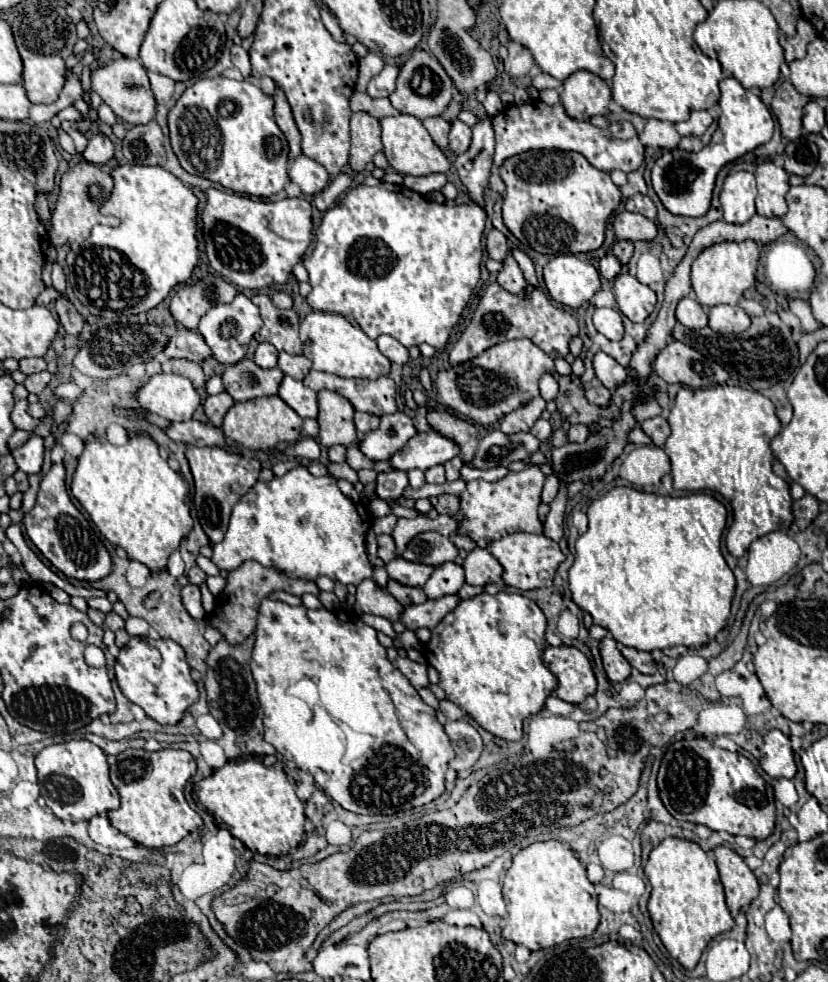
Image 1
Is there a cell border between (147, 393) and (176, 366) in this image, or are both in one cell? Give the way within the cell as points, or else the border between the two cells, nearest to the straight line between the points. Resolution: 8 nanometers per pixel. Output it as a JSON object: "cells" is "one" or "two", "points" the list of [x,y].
{"cells":"two","points":[[163,371],[188,378],[195,386],[195,389],[200,391]]}

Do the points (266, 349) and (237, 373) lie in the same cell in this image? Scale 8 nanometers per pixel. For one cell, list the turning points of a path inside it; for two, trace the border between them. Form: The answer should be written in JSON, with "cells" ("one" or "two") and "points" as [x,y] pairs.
{"cells":"two","points":[[253,360],[258,366],[260,366],[260,368],[263,368],[264,370],[269,370],[270,368],[277,367]]}

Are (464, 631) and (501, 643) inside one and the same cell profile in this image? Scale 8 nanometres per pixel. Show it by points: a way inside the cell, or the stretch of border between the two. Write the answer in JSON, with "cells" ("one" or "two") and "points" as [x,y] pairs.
{"cells":"one","points":[[467,648],[480,658],[484,649]]}

